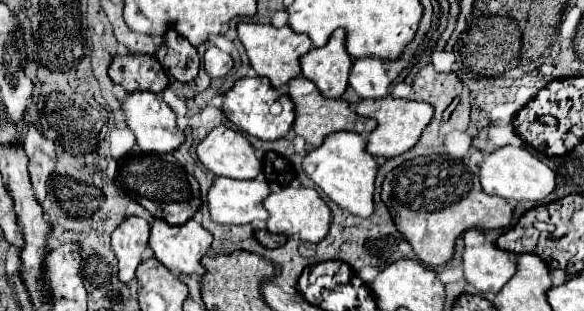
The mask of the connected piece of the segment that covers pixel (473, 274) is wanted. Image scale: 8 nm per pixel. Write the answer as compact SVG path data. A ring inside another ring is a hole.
M468 229L464 235L464 279L478 291L498 293L516 273L514 255L490 243L482 231Z

